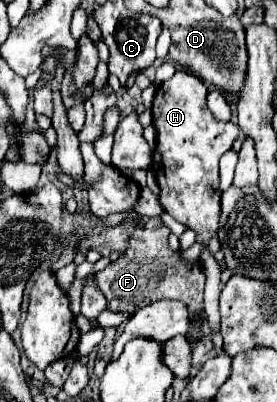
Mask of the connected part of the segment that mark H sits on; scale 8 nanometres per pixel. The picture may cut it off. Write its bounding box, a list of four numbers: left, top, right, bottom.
[151,71,239,261]

